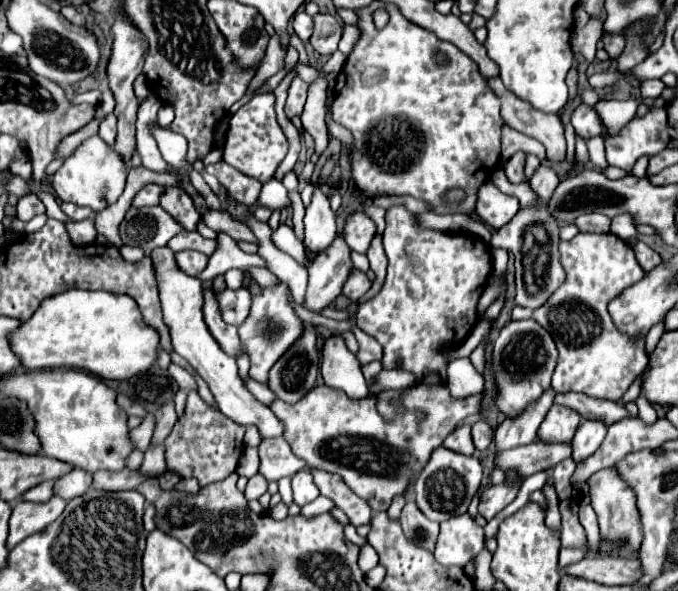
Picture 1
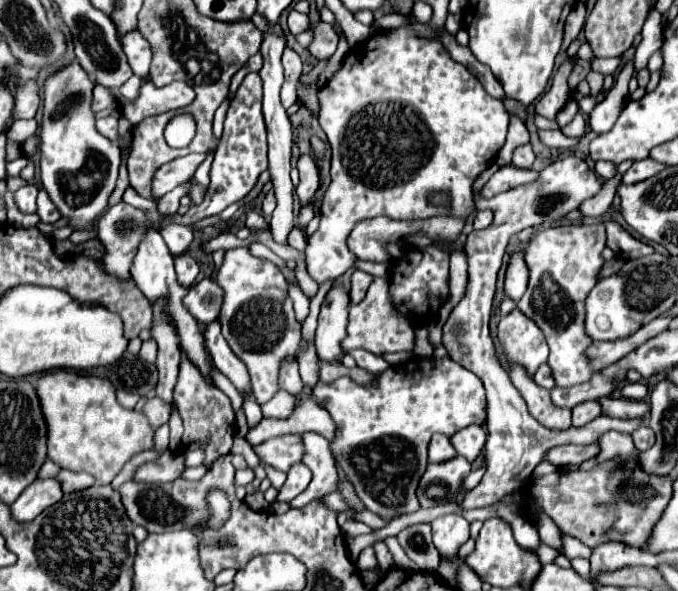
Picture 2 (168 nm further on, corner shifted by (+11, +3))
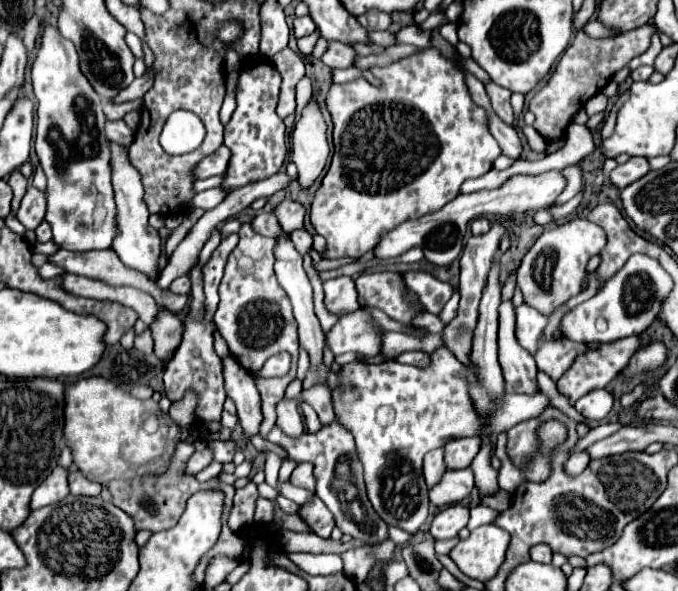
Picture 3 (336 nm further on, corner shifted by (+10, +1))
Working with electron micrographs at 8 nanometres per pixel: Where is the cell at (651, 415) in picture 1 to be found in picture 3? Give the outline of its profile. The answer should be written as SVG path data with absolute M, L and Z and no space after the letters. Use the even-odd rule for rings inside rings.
M573 219L569 223L545 231L521 259L521 265L517 269L517 285L525 297L525 303L533 305L543 315L551 315L555 307L559 307L581 291L587 261L603 247L605 231L587 219Z

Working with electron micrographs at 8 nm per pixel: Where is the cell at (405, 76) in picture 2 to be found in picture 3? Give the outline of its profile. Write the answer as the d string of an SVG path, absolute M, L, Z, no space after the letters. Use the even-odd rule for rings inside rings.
M429 47L429 49L425 49L417 55L395 61L389 67L383 67L383 69L373 67L371 73L381 81L381 87L375 87L365 79L355 79L351 83L331 85L329 95L327 95L327 109L329 109L329 113L333 117L333 125L335 125L333 127L335 153L333 153L331 167L327 171L327 175L323 177L321 187L315 191L315 199L313 199L313 205L311 205L311 225L315 227L315 231L319 235L323 235L327 239L327 251L325 251L327 259L365 255L369 249L373 249L381 241L381 235L393 231L397 225L401 225L409 219L417 219L425 213L433 213L435 209L441 209L443 205L453 201L459 195L459 187L465 179L485 175L487 171L491 171L495 159L501 155L501 149L499 149L497 141L493 141L493 137L489 137L489 129L485 129L485 111L477 109L477 105L473 105L473 101L469 97L469 89L465 89L463 73L449 59L445 59L441 53L437 53L437 49Z

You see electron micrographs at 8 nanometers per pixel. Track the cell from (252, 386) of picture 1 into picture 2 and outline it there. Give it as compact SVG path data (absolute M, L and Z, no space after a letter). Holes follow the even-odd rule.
M278 391L268 403L262 405L262 413L264 417L276 417L276 419L286 419L292 409L294 409L294 403L296 403L296 397L284 393L284 391Z

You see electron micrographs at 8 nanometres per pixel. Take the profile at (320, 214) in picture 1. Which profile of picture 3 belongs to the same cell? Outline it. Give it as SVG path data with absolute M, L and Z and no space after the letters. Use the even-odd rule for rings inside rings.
M311 97L297 117L295 129L291 133L291 159L299 169L297 181L301 183L301 187L313 185L313 181L321 175L327 157L327 123L315 97Z

